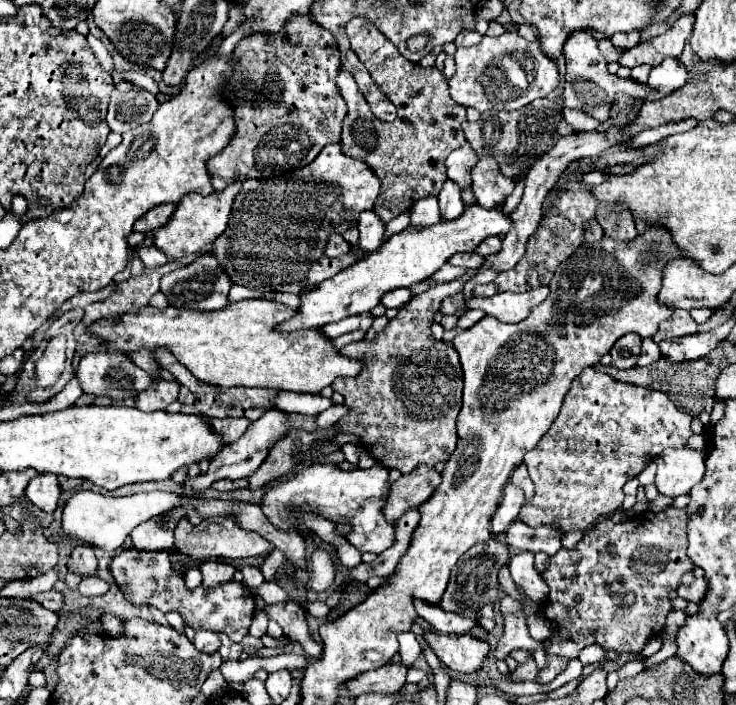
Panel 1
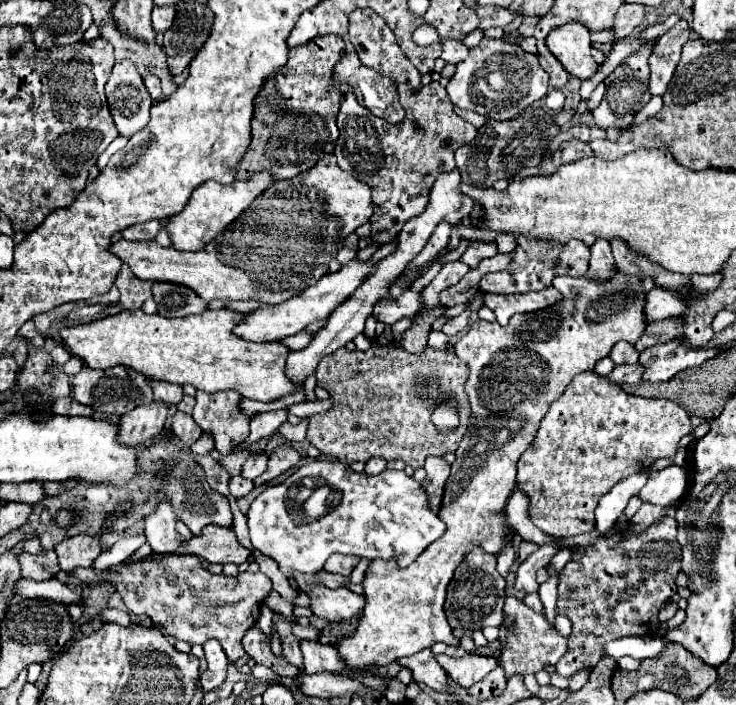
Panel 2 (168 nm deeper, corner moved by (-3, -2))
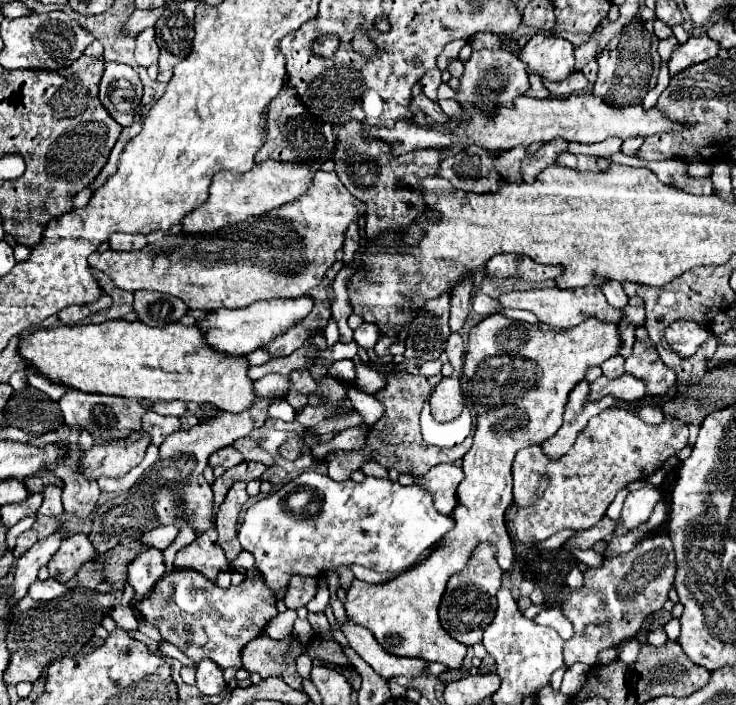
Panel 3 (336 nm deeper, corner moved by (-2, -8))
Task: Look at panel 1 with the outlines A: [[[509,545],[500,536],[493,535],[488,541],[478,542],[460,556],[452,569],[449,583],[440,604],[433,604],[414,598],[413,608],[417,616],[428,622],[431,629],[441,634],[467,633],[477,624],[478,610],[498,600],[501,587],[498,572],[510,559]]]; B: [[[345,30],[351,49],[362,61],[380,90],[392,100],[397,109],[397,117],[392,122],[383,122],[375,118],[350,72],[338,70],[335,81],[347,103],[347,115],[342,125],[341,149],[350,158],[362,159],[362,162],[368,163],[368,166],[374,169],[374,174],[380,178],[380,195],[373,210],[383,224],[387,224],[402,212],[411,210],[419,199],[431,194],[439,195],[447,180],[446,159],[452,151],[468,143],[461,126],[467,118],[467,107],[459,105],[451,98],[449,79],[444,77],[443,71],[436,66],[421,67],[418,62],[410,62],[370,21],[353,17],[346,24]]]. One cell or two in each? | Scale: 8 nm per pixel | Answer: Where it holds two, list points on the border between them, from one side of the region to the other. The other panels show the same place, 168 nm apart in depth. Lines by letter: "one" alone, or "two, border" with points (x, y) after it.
A: two, border (438, 605), (444, 610), (451, 610), (454, 613), (476, 620)
B: one

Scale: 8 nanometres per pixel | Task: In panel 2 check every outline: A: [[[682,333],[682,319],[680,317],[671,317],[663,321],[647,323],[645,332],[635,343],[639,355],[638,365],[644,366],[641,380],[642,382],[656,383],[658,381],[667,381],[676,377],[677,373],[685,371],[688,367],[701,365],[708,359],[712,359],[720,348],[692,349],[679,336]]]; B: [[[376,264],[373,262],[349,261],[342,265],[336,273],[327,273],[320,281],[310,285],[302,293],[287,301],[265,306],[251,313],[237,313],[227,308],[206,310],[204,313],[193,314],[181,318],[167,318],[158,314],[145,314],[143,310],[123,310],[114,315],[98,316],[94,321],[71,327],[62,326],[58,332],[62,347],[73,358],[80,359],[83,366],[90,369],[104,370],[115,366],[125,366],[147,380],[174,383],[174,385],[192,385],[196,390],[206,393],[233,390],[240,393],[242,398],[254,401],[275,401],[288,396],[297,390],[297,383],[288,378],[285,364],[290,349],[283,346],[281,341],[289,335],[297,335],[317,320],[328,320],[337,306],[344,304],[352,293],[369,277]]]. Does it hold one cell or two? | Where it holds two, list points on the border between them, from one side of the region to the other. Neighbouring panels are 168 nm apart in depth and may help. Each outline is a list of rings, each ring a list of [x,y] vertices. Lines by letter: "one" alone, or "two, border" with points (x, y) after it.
A: two, border (678, 337), (662, 344), (657, 344), (654, 347), (646, 348), (640, 354)
B: two, border (242, 313), (240, 320), (231, 329), (238, 336), (256, 342), (272, 340), (278, 342)

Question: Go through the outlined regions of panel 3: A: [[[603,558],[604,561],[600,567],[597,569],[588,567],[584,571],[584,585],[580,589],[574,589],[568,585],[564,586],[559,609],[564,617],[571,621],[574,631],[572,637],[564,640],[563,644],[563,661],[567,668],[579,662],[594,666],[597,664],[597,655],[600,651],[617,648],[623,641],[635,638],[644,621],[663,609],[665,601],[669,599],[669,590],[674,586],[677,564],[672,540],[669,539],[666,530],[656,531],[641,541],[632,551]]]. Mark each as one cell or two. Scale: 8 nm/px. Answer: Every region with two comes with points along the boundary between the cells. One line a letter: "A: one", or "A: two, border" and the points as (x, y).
A: one

